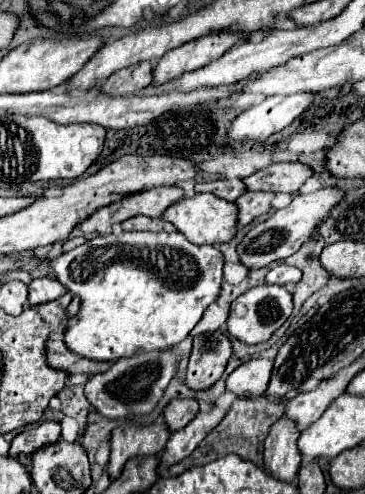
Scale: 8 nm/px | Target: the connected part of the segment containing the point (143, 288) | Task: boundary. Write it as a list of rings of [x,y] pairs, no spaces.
[[[121,232],[95,236],[83,246],[63,252],[47,264],[55,272],[55,278],[69,292],[81,298],[77,320],[65,330],[65,346],[83,358],[99,362],[117,362],[121,358],[131,358],[137,352],[167,350],[177,346],[189,336],[207,306],[215,302],[223,280],[223,254],[207,244],[191,244],[179,232]]]

